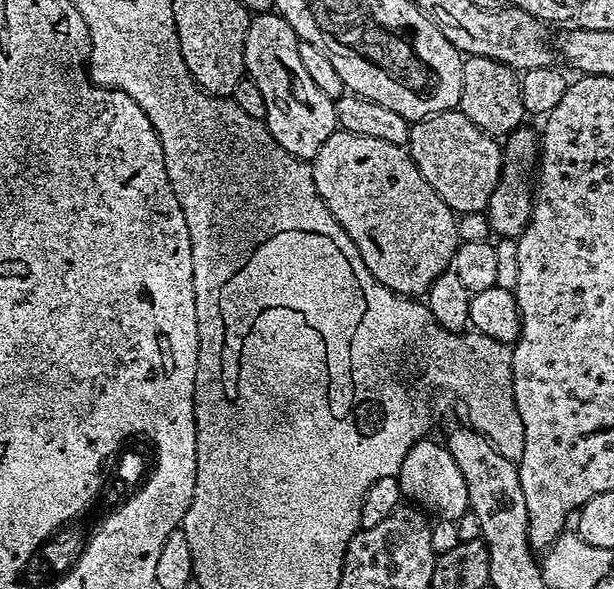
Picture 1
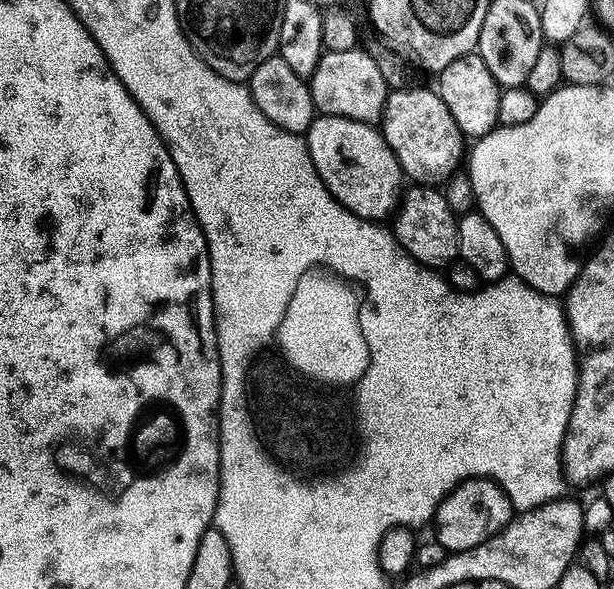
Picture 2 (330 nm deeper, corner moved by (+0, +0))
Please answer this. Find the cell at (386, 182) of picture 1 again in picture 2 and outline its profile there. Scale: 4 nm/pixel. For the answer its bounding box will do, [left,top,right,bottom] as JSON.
[306,114,406,222]

